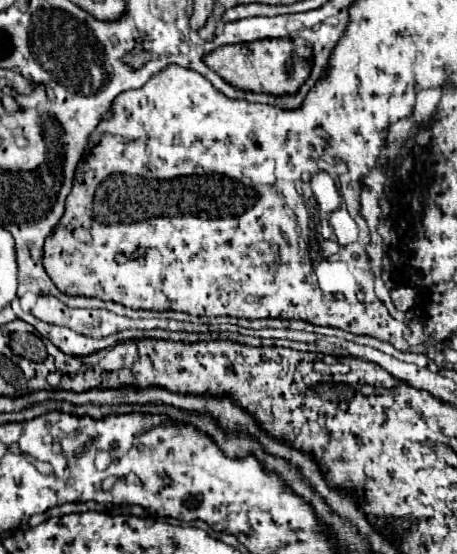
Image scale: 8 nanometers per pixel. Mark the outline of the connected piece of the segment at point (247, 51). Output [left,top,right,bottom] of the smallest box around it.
[204,38,312,96]

